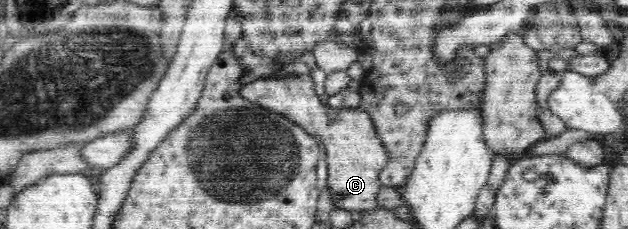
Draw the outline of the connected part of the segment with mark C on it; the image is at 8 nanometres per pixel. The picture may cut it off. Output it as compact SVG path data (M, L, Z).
M299 75L289 79L258 79L243 85L239 94L243 98L270 109L273 113L284 115L291 121L300 125L309 135L315 136L323 141L326 151L326 162L328 163L328 185L332 197L333 207L346 209L347 211L368 212L379 207L377 196L382 186L379 181L381 170L389 159L381 138L377 135L371 116L361 108L341 108L335 110L329 105L321 104L319 95L313 91L313 78L310 75Z

